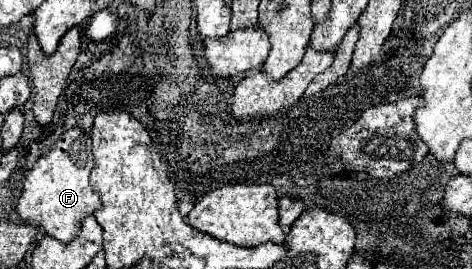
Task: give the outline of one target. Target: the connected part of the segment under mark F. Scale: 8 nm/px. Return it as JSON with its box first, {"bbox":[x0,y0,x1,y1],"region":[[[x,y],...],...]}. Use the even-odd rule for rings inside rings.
{"bbox":[18,128,98,242],"region":[[[72,128],[52,146],[50,152],[38,158],[32,170],[28,170],[24,188],[18,200],[18,216],[26,222],[34,222],[46,230],[46,234],[60,242],[70,242],[78,236],[80,222],[86,214],[98,208],[98,192],[90,184],[92,170],[92,142],[90,134],[80,128]]]}

